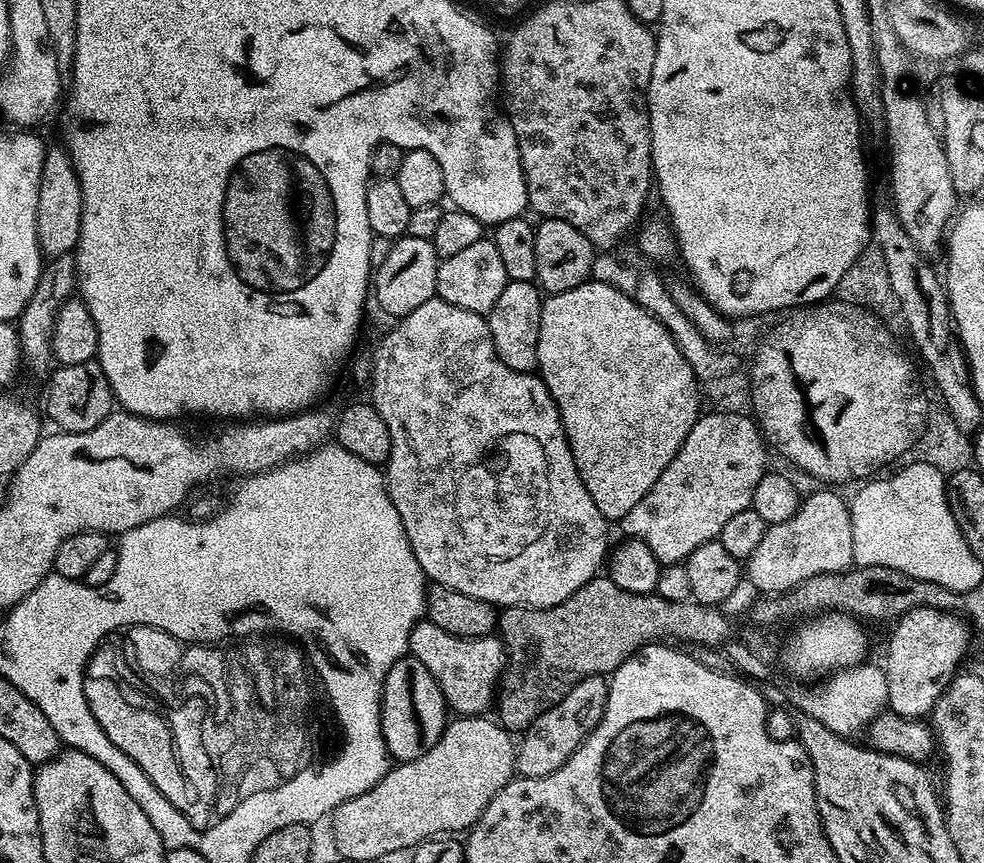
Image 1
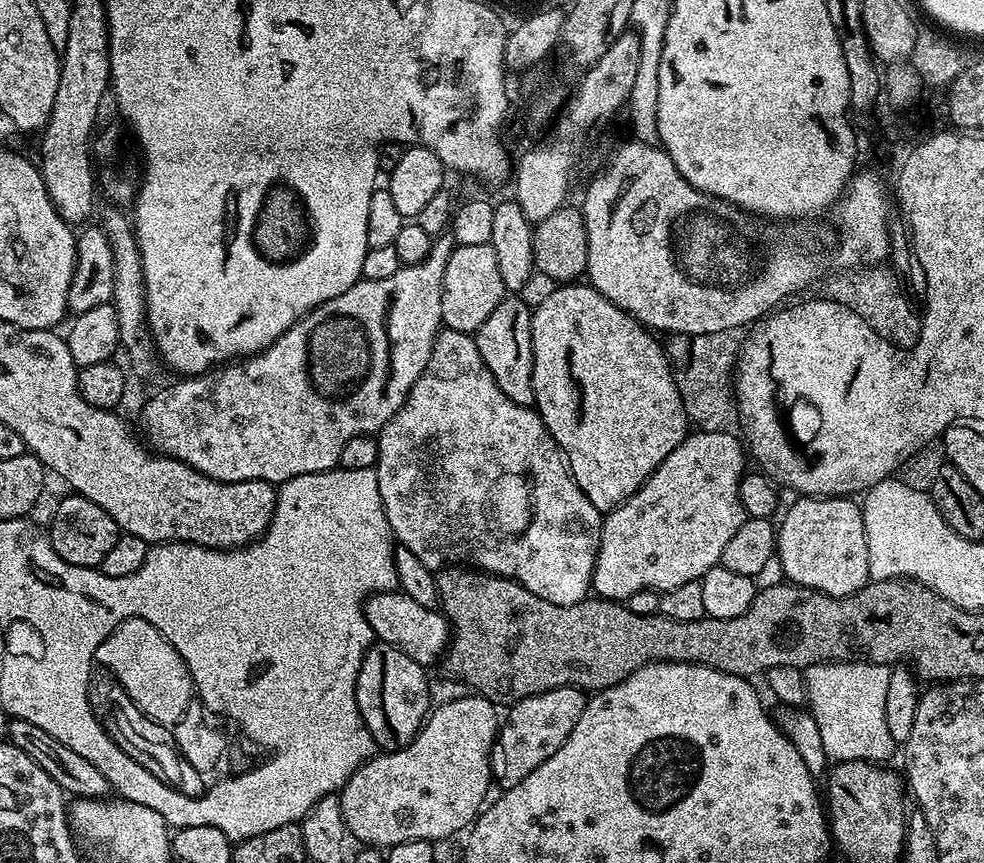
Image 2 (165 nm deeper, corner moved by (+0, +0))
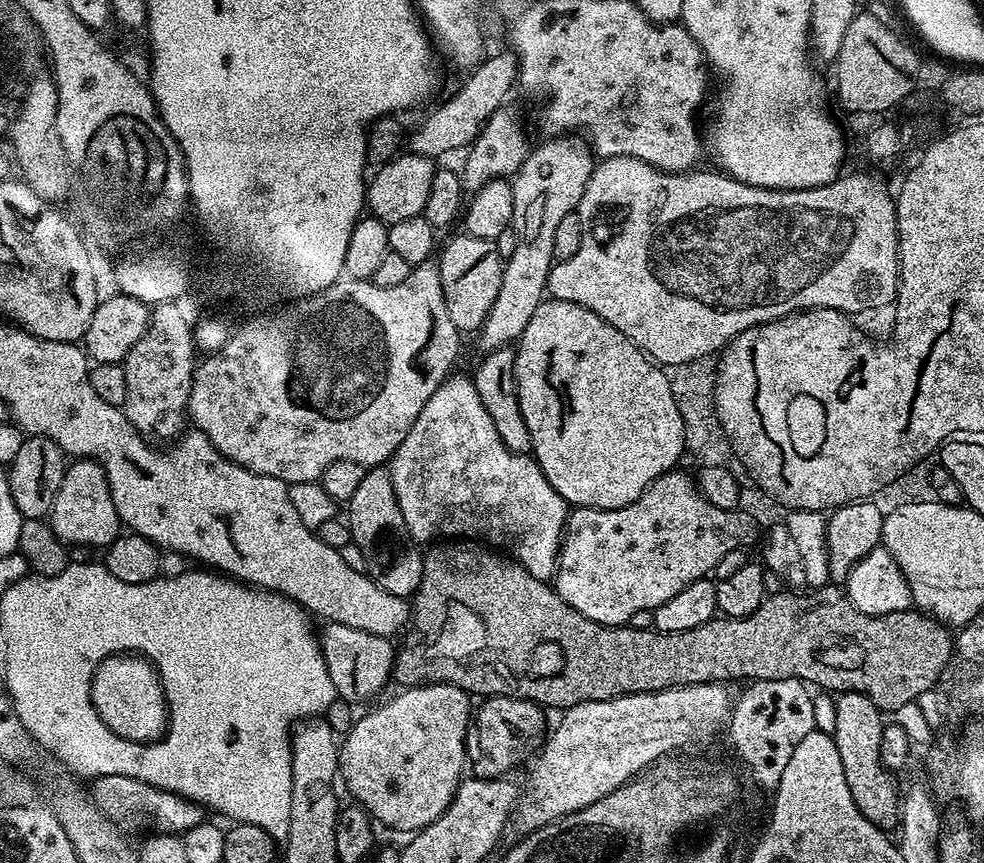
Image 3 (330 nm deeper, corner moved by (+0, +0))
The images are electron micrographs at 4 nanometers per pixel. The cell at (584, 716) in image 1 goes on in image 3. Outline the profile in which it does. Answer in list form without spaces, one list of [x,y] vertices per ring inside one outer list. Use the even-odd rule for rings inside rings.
[[[489,696],[481,704],[484,705],[475,709],[464,743],[466,768],[477,780],[498,780],[507,777],[524,751],[545,735],[546,712],[532,700],[515,700],[512,696]]]

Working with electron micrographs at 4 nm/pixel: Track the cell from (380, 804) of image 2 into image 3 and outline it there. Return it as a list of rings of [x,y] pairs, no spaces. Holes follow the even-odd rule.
[[[420,684],[416,688],[404,688],[400,690],[397,696],[390,697],[381,708],[376,708],[373,712],[366,713],[357,724],[355,721],[349,727],[346,735],[343,737],[342,743],[339,745],[339,775],[342,777],[342,782],[344,778],[345,786],[352,791],[352,796],[356,799],[353,801],[359,807],[363,808],[377,825],[385,824],[386,827],[397,828],[400,832],[415,834],[421,828],[430,826],[430,822],[437,820],[450,806],[450,802],[456,796],[456,789],[460,787],[462,777],[466,772],[464,743],[468,737],[469,723],[474,715],[474,704],[471,704],[471,702],[473,703],[469,693],[464,692],[458,686],[450,686],[449,684]]]

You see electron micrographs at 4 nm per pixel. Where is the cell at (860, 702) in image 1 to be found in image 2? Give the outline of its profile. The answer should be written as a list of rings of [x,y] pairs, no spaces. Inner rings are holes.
[[[832,661],[813,664],[803,673],[808,712],[820,732],[822,748],[829,761],[840,763],[863,760],[882,764],[898,745],[886,723],[886,695],[891,667],[860,661]]]

